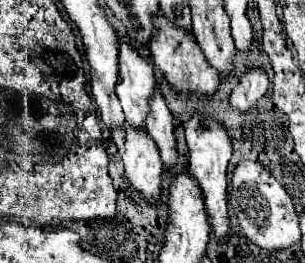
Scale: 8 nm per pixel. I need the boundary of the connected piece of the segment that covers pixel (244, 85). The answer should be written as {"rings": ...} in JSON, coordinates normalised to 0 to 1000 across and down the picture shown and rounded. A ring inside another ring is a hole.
{"rings":[[[813,255],[807,278],[787,293],[780,323],[761,338],[761,361],[754,361],[761,407],[774,407],[780,422],[807,422],[852,369],[866,369],[866,354],[879,346],[879,323],[885,323],[885,308],[879,308],[879,285],[866,278],[866,262]]]}

